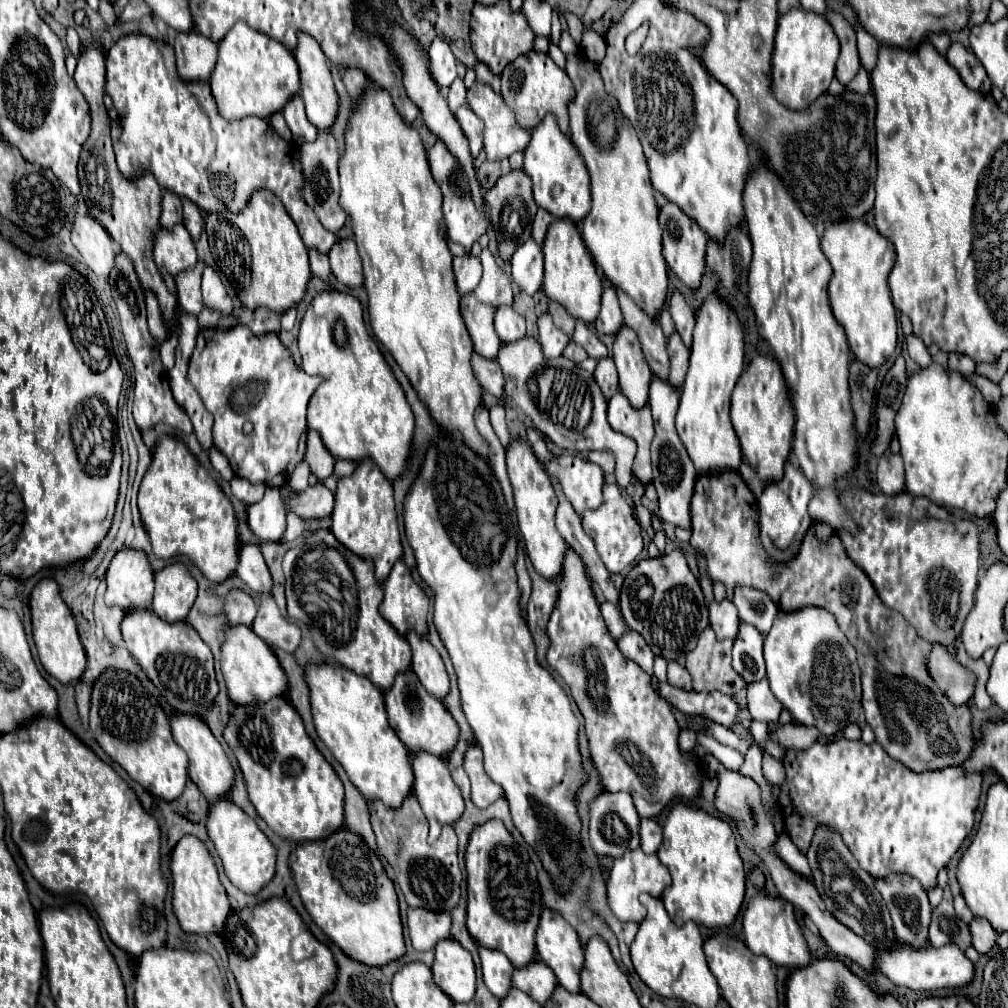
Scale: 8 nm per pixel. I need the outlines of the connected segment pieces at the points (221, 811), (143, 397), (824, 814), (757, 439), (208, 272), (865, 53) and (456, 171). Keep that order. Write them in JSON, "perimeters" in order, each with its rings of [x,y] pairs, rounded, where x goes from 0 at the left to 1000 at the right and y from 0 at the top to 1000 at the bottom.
{"perimeters":[[[[216,793],[208,799],[206,805],[206,830],[210,832],[222,864],[226,872],[242,886],[256,886],[270,870],[272,870],[272,858],[274,858],[274,842],[266,834],[266,830],[256,822],[252,813],[248,813],[238,801],[234,801],[226,793]]],[[[123,251],[115,253],[115,261],[111,265],[109,271],[109,287],[111,287],[111,295],[115,299],[117,305],[117,313],[119,313],[119,320],[121,320],[121,330],[123,330],[123,338],[127,344],[127,352],[133,360],[133,372],[135,372],[135,382],[133,382],[133,402],[131,402],[131,412],[135,422],[145,428],[149,424],[153,424],[155,420],[165,420],[185,432],[192,430],[190,426],[190,418],[187,418],[187,410],[183,410],[183,406],[179,406],[179,402],[175,402],[171,388],[167,382],[161,382],[161,372],[163,372],[163,364],[159,360],[159,350],[155,344],[153,334],[147,330],[147,322],[145,322],[145,301],[143,301],[143,287],[135,275],[133,263],[131,259],[127,259],[127,255]]],[[[837,731],[823,739],[808,737],[800,745],[784,745],[778,751],[778,761],[780,779],[776,779],[774,801],[784,822],[784,832],[792,842],[800,846],[810,818],[817,816],[833,824],[853,860],[869,872],[879,870],[881,866],[901,866],[909,870],[917,882],[929,880],[931,864],[946,850],[966,820],[974,771],[956,769],[952,761],[905,767],[905,763],[897,763],[893,755],[885,755],[869,735],[857,739],[857,735],[841,735]]],[[[752,352],[744,358],[740,368],[734,372],[730,386],[726,390],[726,422],[734,436],[736,449],[746,465],[756,473],[756,477],[772,477],[778,469],[778,459],[786,445],[786,426],[790,414],[786,414],[786,398],[782,398],[782,382],[778,382],[778,372],[774,370],[774,362],[770,362],[768,354]]],[[[210,265],[202,267],[200,293],[202,293],[202,303],[208,305],[208,307],[216,307],[220,311],[228,311],[228,307],[232,307],[224,285],[220,283],[216,271]]],[[[849,27],[849,37],[851,37],[851,51],[853,51],[853,59],[855,59],[855,66],[863,72],[869,64],[869,53],[871,53],[871,41],[865,39],[865,35],[861,35],[855,27]]],[[[433,140],[431,146],[425,148],[425,162],[427,162],[429,176],[440,193],[438,209],[440,209],[440,217],[442,217],[442,225],[444,225],[444,235],[450,241],[458,243],[462,249],[466,249],[466,245],[474,239],[474,235],[484,229],[484,219],[480,217],[480,211],[474,209],[468,199],[464,178],[462,178],[458,166],[454,164],[454,160],[446,154],[446,150],[442,148],[442,144],[438,140]]]]}

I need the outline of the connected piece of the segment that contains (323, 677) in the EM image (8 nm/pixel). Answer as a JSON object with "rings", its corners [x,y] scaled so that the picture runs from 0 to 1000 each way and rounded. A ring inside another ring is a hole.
{"rings":[[[325,658],[306,660],[306,684],[310,684],[310,709],[317,733],[339,757],[351,781],[363,793],[377,793],[385,801],[397,801],[409,783],[407,747],[383,713],[379,686],[363,672]]]}

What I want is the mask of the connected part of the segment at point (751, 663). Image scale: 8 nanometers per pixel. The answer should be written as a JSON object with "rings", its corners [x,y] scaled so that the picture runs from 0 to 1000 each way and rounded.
{"rings":[[[734,618],[728,644],[726,644],[726,662],[740,674],[740,678],[748,678],[760,672],[760,660],[756,652],[756,636],[758,630],[748,620]]]}

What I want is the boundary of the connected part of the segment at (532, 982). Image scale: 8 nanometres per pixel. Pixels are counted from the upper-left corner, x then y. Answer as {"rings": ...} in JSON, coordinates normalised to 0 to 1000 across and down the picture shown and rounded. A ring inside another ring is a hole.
{"rings":[[[528,953],[522,959],[510,961],[508,977],[512,981],[524,985],[526,989],[530,989],[530,993],[534,993],[536,997],[540,997],[544,993],[544,989],[548,987],[548,983],[552,981],[554,973],[552,973],[552,967],[548,965],[548,961],[544,961],[544,957],[540,957],[540,953]]]}

